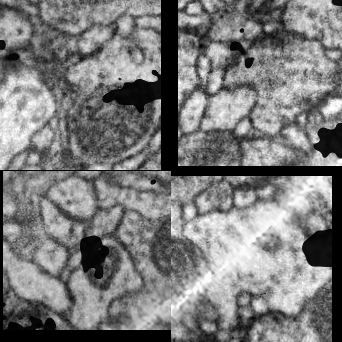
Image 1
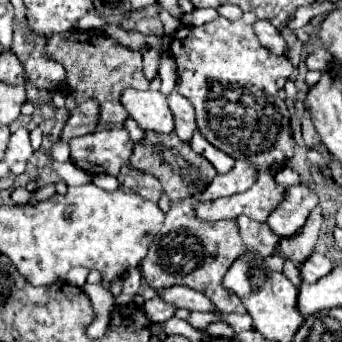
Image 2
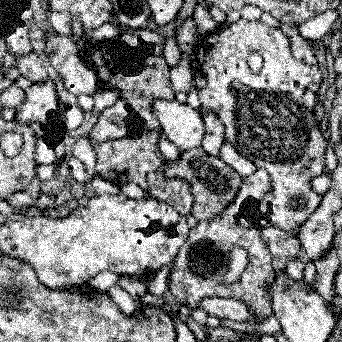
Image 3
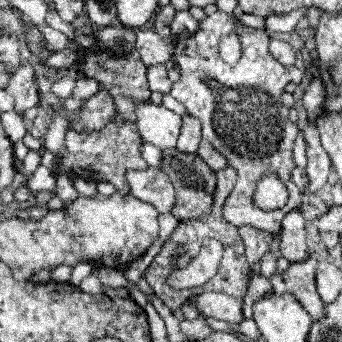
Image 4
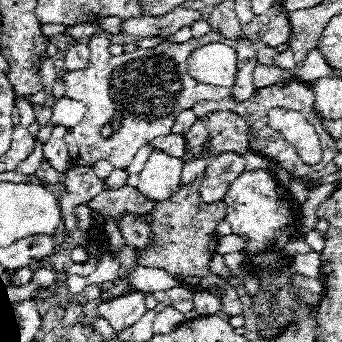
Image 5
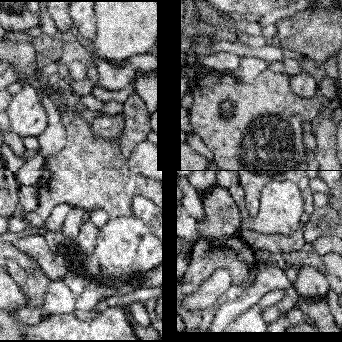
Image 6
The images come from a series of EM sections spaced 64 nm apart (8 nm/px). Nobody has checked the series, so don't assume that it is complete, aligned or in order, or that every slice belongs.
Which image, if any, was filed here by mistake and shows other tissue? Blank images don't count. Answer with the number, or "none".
none

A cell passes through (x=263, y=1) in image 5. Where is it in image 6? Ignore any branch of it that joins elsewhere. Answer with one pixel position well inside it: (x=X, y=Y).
(x=334, y=265)

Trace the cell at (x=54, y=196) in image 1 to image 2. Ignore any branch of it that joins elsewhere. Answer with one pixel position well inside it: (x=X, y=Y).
(x=292, y=214)

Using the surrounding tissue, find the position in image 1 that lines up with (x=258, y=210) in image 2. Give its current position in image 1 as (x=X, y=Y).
(x=104, y=204)

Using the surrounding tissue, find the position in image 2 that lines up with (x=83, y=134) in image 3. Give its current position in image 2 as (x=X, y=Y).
(x=57, y=128)

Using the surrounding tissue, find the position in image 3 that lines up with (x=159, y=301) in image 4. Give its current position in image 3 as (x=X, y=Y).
(x=185, y=307)

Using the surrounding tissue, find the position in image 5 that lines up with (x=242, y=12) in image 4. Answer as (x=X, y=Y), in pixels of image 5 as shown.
(x=36, y=102)

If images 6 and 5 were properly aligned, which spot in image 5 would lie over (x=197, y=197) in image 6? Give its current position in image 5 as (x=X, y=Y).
(x=208, y=148)

